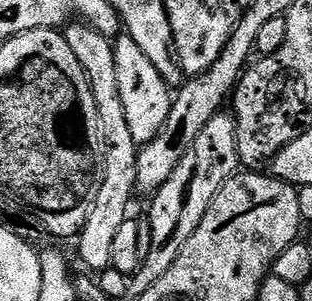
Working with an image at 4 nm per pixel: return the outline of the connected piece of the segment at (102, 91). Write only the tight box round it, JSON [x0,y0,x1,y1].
[62,20,140,272]

